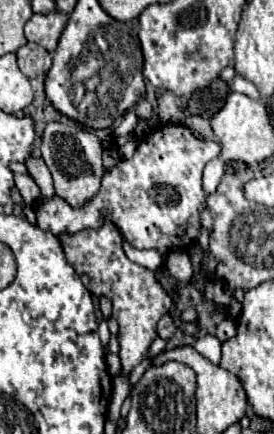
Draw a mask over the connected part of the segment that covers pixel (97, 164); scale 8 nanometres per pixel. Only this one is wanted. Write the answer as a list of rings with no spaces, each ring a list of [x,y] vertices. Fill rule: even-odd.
[[[50,122],[42,134],[42,160],[54,178],[56,196],[66,200],[72,208],[82,208],[100,190],[102,180],[102,146],[98,138],[80,126],[66,126],[62,122]]]

